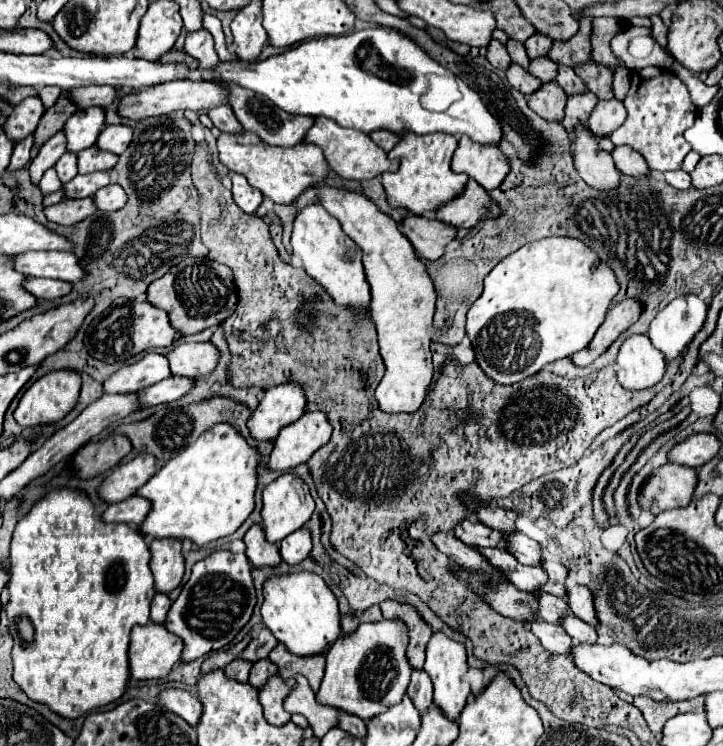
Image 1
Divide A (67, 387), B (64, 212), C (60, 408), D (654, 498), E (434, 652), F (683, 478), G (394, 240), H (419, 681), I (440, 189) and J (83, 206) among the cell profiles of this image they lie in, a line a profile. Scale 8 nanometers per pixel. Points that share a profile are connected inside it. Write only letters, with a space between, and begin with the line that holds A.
A C
B J
D F
E
G
H
I

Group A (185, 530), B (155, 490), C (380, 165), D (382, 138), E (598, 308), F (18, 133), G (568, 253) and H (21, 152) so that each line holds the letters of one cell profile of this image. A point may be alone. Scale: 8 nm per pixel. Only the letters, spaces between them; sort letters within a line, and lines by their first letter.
A B
C
D
E G
F
H

